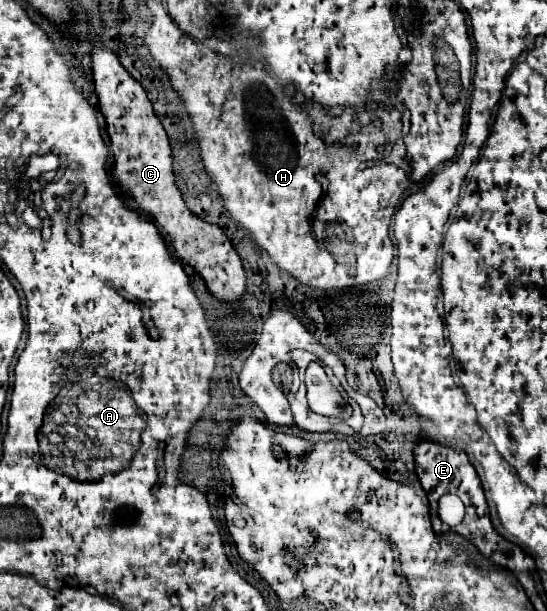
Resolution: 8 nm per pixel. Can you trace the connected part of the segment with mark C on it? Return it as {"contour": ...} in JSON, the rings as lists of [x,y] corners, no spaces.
{"contour":[[[98,46],[92,56],[94,84],[100,100],[100,112],[108,124],[108,136],[114,152],[114,176],[118,184],[140,204],[140,208],[154,218],[158,228],[172,238],[174,252],[180,260],[188,262],[204,278],[208,290],[226,302],[236,302],[244,294],[246,274],[230,240],[216,224],[206,224],[196,218],[184,204],[172,174],[172,152],[166,130],[156,118],[152,104],[142,86],[122,68],[118,58]]]}

